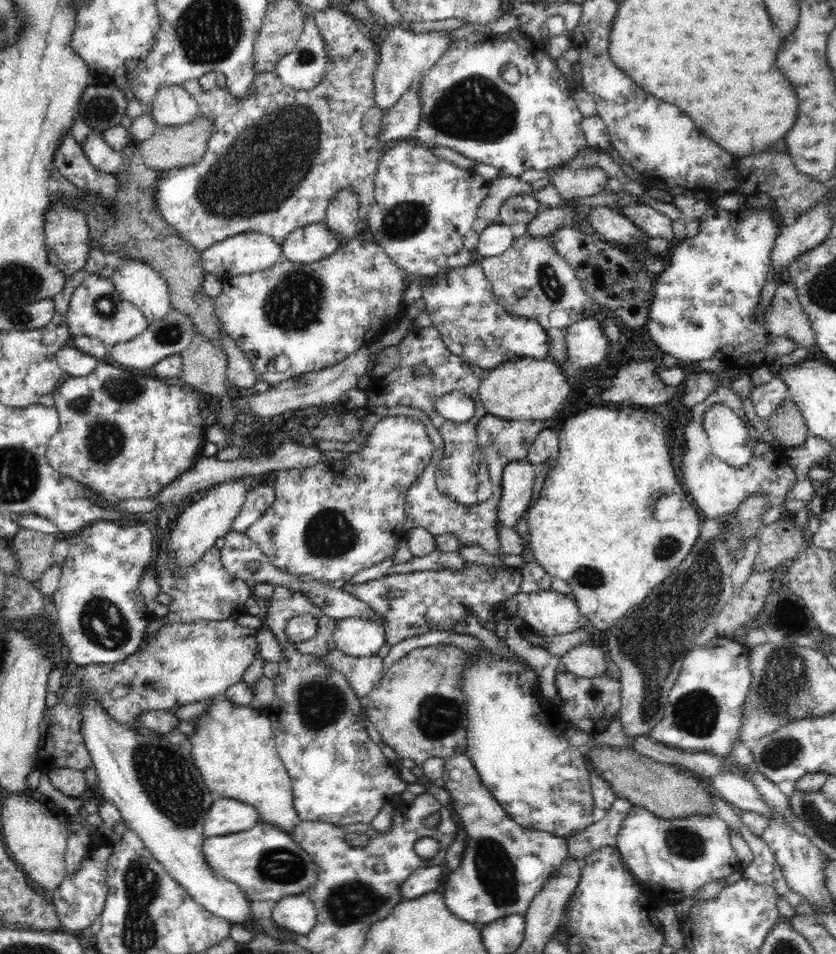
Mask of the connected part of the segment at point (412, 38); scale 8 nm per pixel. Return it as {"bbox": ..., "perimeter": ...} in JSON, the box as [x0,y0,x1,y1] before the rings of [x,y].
{"bbox":[373,24,454,111],"perimeter":[[[398,24],[386,27],[378,51],[378,66],[373,78],[375,95],[373,101],[376,106],[386,111],[396,104],[396,101],[409,89],[409,86],[420,80],[447,52],[454,40],[448,30],[434,30],[430,32],[414,33],[410,29],[400,28]]]}

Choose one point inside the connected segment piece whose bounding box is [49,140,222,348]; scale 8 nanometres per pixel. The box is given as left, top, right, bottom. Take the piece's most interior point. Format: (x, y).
(131, 225)

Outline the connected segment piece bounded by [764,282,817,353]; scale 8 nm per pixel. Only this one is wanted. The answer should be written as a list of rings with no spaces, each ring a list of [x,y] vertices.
[[[789,282],[780,284],[776,290],[765,310],[764,323],[771,336],[794,340],[798,347],[808,348],[810,353],[817,345],[809,317],[800,305],[796,289]]]

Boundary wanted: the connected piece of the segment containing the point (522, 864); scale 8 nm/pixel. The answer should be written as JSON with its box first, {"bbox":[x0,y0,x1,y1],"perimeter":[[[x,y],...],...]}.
{"bbox":[440,751,570,927],"perimeter":[[[456,751],[456,754],[445,760],[441,778],[445,783],[444,789],[452,796],[455,807],[454,814],[460,815],[460,826],[464,826],[464,829],[467,830],[467,846],[462,862],[458,869],[446,876],[446,880],[440,888],[448,910],[452,911],[456,917],[479,927],[487,926],[496,920],[516,913],[524,915],[525,918],[533,896],[548,882],[560,862],[570,855],[567,840],[543,830],[525,827],[514,821],[504,811],[503,806],[497,802],[495,796],[490,793],[490,789],[483,785],[477,769],[465,752]]]}

